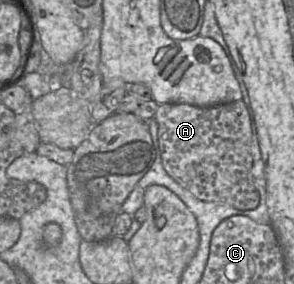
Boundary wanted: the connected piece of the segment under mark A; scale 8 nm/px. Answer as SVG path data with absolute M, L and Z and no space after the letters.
M242 100L209 108L161 104L153 120L158 125L157 153L167 174L197 199L253 210L260 202L253 174L252 127Z

